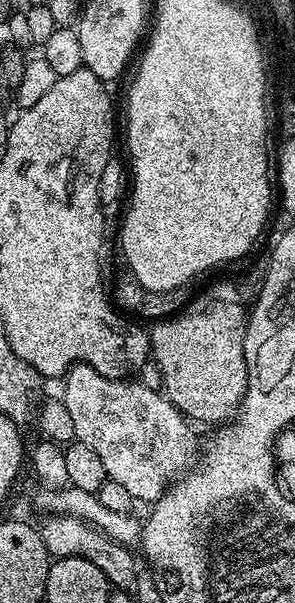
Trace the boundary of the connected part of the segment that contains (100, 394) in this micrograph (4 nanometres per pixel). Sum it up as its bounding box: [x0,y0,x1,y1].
[62,363,198,505]

